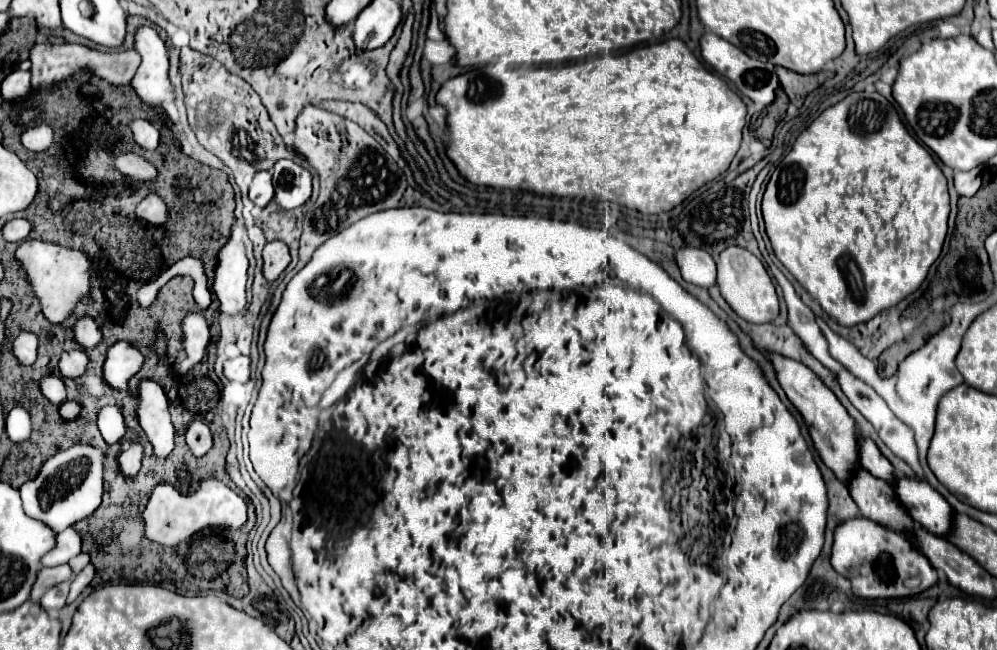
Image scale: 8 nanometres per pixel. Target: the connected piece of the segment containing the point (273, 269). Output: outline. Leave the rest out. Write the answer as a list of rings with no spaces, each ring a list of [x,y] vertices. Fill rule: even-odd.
[[[280,240],[268,242],[264,246],[262,258],[264,258],[264,278],[268,282],[274,282],[288,268],[288,264],[290,264],[288,246],[284,242],[280,242]]]

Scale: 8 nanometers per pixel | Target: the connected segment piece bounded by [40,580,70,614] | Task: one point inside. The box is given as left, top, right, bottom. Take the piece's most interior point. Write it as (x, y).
(55, 598)

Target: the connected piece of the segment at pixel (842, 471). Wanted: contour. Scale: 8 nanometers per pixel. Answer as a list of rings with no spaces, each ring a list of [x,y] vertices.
[[[762,350],[762,352],[770,360],[770,364],[774,366],[776,378],[778,378],[782,390],[786,392],[788,400],[804,416],[804,422],[806,422],[808,432],[812,436],[814,448],[820,454],[822,462],[828,468],[832,468],[832,472],[846,484],[852,468],[860,466],[860,462],[858,462],[858,434],[856,434],[854,420],[848,416],[846,408],[838,402],[834,392],[830,388],[826,388],[826,384],[808,366],[804,366],[792,358],[774,354],[770,350]]]

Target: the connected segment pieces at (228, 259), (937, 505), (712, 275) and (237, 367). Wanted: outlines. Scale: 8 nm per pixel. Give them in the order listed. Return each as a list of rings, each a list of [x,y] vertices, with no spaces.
[[[230,238],[218,254],[214,276],[214,294],[220,302],[220,312],[236,316],[246,308],[246,270],[248,258],[240,240]]]
[[[902,476],[898,478],[894,492],[902,498],[902,506],[910,510],[910,518],[914,518],[922,528],[938,536],[950,532],[952,508],[926,480]]]
[[[686,246],[676,252],[676,262],[686,282],[702,288],[716,284],[716,264],[706,250]]]
[[[238,356],[234,360],[226,360],[224,362],[224,376],[228,380],[248,382],[250,380],[250,358],[248,356]]]

